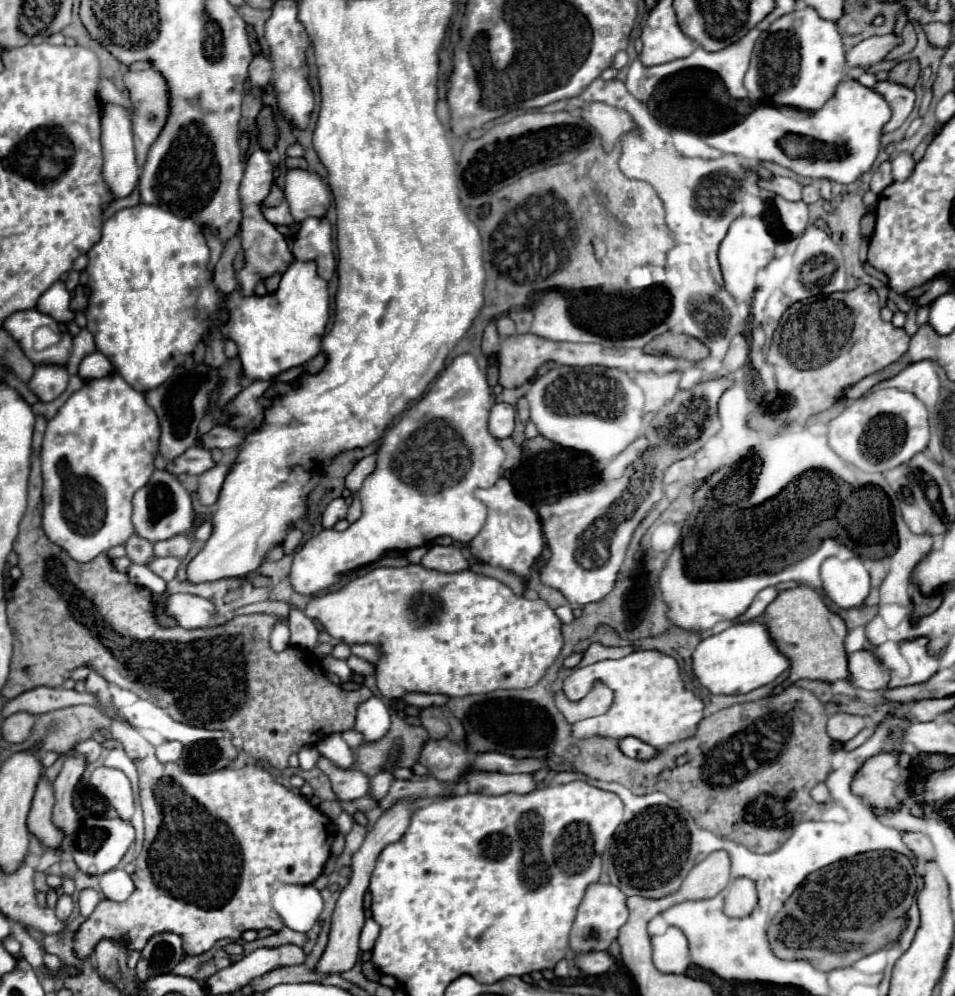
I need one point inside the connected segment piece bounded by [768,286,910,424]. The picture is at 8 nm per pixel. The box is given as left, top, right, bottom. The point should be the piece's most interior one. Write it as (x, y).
(826, 343)

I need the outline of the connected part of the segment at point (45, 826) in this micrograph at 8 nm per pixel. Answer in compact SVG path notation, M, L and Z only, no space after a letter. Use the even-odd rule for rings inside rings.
M42 774L28 812L28 830L34 836L38 836L46 848L58 848L62 842L62 832L52 822L52 806L54 806L54 790L48 778Z

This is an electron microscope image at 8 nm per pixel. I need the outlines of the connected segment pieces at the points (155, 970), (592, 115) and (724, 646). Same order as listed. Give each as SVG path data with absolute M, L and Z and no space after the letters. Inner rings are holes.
M160 932L152 936L140 952L140 960L136 964L136 980L150 980L150 976L170 974L174 966L184 958L182 938L172 932Z
M592 102L582 110L582 118L600 134L606 152L612 152L620 138L634 128L632 116L620 108Z
M732 624L720 634L700 640L692 654L692 670L710 694L746 694L774 682L790 666L788 658L772 644L764 624Z

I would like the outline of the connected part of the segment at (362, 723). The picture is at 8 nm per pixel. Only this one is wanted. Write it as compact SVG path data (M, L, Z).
M372 696L358 708L356 716L356 730L364 734L366 742L374 742L382 738L390 728L390 714L382 700Z

